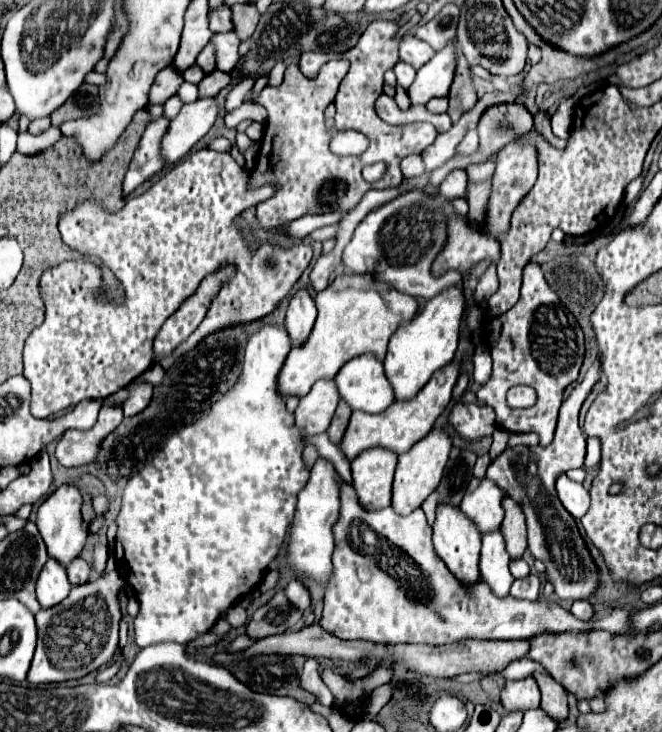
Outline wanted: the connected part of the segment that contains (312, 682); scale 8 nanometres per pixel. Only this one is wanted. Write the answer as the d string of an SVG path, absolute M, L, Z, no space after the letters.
M306 659L306 665L300 673L300 687L316 697L316 701L324 707L330 707L334 703L334 695L320 679L320 665L314 659Z

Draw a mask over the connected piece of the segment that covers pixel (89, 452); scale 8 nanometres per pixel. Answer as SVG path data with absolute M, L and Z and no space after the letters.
M102 407L90 431L66 431L57 442L55 456L64 467L84 467L96 461L102 441L120 425L122 409Z

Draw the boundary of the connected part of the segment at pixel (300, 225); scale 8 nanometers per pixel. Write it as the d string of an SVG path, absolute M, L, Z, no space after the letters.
M342 211L340 213L324 213L324 215L306 215L304 219L300 217L298 221L292 221L290 225L288 225L288 233L290 233L290 237L298 237L298 239L302 239L302 237L306 237L306 235L310 235L314 229L320 229L320 227L326 227L326 225L336 225L340 219L342 219Z

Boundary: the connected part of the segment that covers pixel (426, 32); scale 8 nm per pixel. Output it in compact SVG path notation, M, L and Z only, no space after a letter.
M448 3L432 21L428 21L422 27L416 27L414 35L426 41L432 49L442 49L448 45L448 41L456 39L458 17L460 17L460 9L454 3Z

